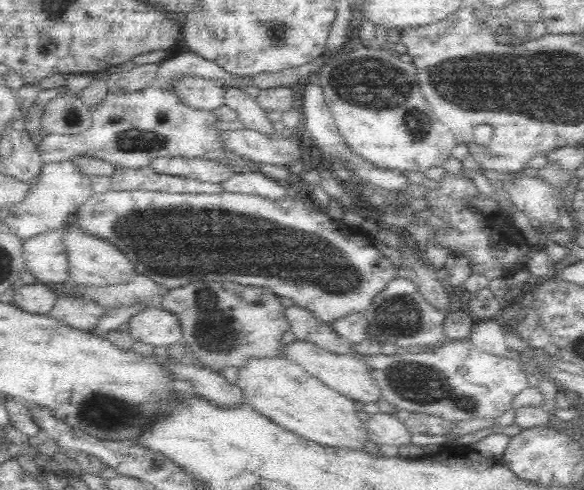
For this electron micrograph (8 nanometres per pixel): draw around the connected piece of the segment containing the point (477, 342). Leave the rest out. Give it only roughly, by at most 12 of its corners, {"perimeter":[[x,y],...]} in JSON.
{"perimeter":[[476,321],[469,338],[479,351],[503,356],[507,330]]}

